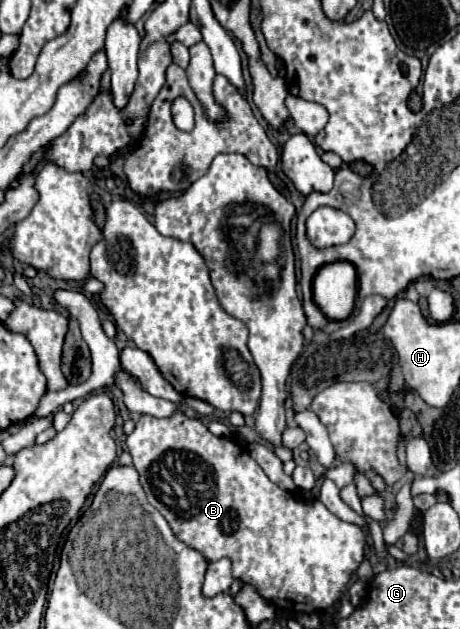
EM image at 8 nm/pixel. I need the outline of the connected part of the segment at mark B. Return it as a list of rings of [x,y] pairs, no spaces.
[[[175,412],[173,416],[169,418],[153,418],[153,416],[141,416],[135,430],[127,436],[127,448],[129,448],[129,454],[133,456],[133,466],[137,468],[139,472],[139,478],[141,478],[141,486],[145,488],[145,494],[147,494],[147,500],[165,516],[165,520],[171,524],[173,532],[177,534],[177,538],[181,542],[185,542],[187,546],[199,550],[209,562],[217,560],[217,558],[229,558],[233,562],[233,576],[243,580],[243,582],[249,582],[257,588],[257,592],[267,600],[271,602],[273,606],[289,606],[293,612],[317,612],[317,610],[327,610],[331,606],[335,606],[341,596],[345,594],[347,586],[349,586],[349,580],[351,580],[351,574],[355,574],[355,570],[359,568],[359,564],[363,562],[363,544],[365,544],[365,536],[361,532],[359,526],[351,524],[351,522],[345,522],[345,520],[339,520],[335,514],[331,514],[323,502],[319,500],[313,500],[313,502],[301,502],[297,500],[291,492],[287,490],[281,490],[275,482],[271,482],[267,478],[267,474],[261,470],[261,466],[249,456],[249,452],[245,448],[241,448],[235,440],[231,438],[219,438],[215,434],[211,434],[207,430],[207,426],[199,420],[199,418],[189,418],[185,416],[183,412]]]

